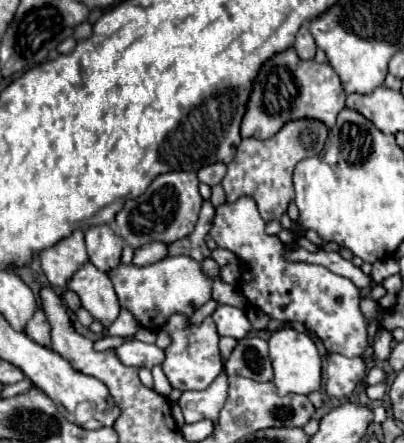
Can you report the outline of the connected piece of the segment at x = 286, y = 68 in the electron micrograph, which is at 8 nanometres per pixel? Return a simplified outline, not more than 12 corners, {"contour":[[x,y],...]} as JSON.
{"contour":[[278,53],[256,77],[242,137],[296,117],[336,123],[346,93],[330,63]]}

